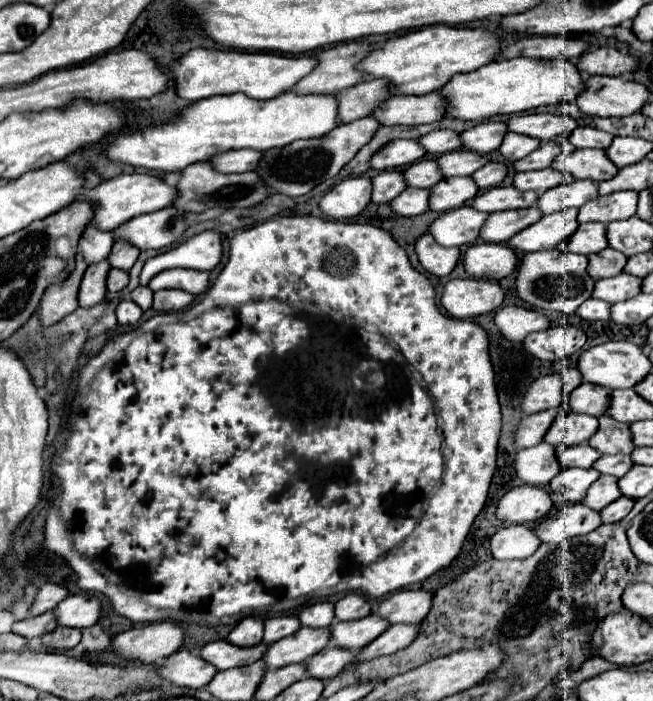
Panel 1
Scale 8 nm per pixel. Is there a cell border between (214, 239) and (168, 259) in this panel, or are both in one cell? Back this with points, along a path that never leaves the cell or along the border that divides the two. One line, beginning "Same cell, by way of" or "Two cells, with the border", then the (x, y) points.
Same cell, by way of (204, 242)

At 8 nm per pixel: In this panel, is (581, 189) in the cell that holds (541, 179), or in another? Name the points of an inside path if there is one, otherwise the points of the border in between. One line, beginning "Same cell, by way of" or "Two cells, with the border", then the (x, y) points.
Two cells, with the border (539, 195), (546, 193), (546, 190), (550, 190), (550, 188), (558, 187), (560, 184), (571, 183), (572, 179)

